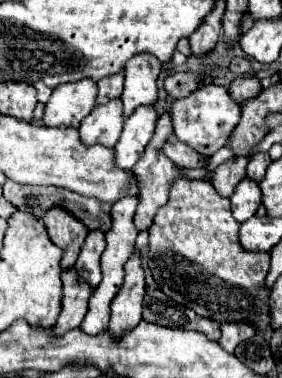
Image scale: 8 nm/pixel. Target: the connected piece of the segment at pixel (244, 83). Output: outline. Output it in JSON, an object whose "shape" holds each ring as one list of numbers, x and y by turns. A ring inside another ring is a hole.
{"shape":[[243,75,243,77,237,77,231,85,229,85,229,93,233,95,233,99,237,103,245,101,245,99,251,99,255,97,257,93,261,93,263,87,261,87,261,81,253,75]]}

